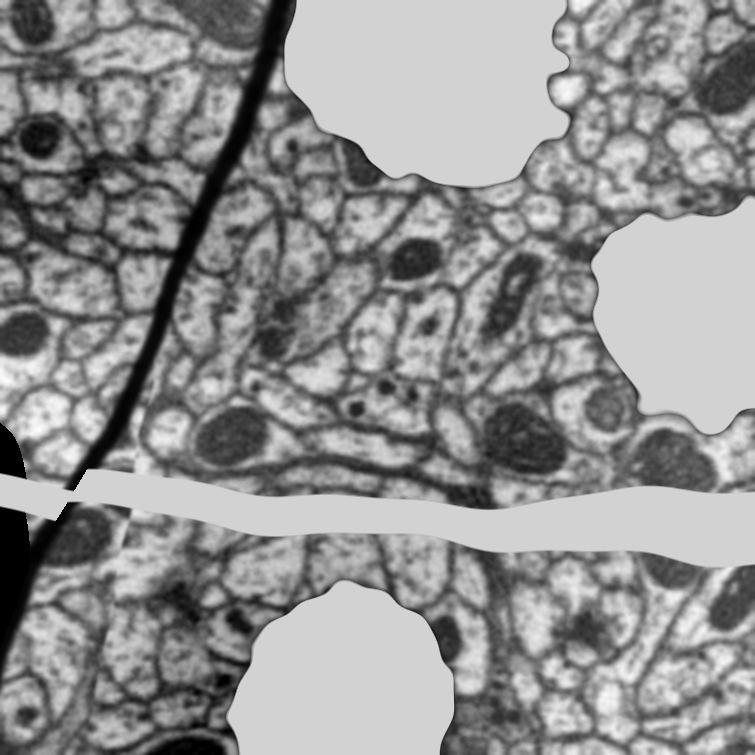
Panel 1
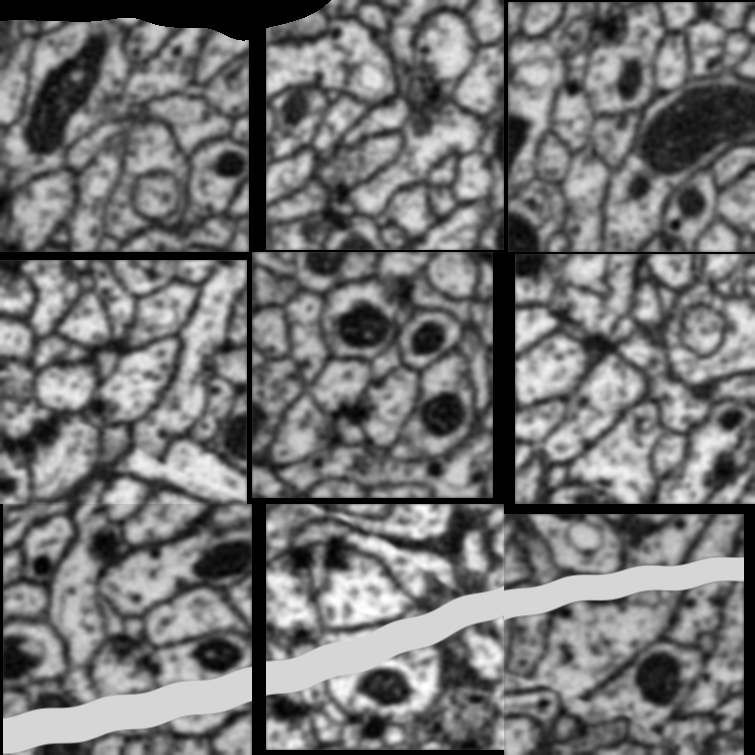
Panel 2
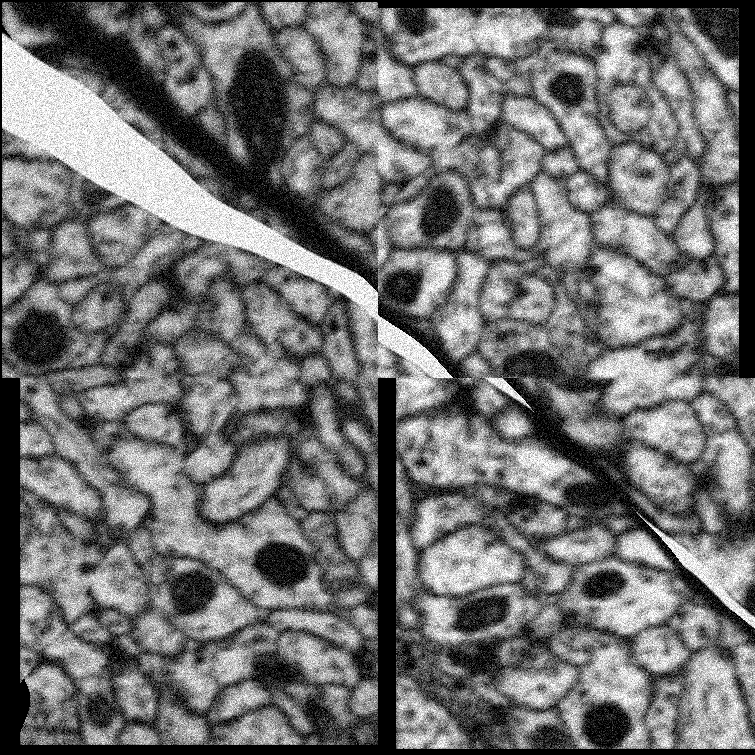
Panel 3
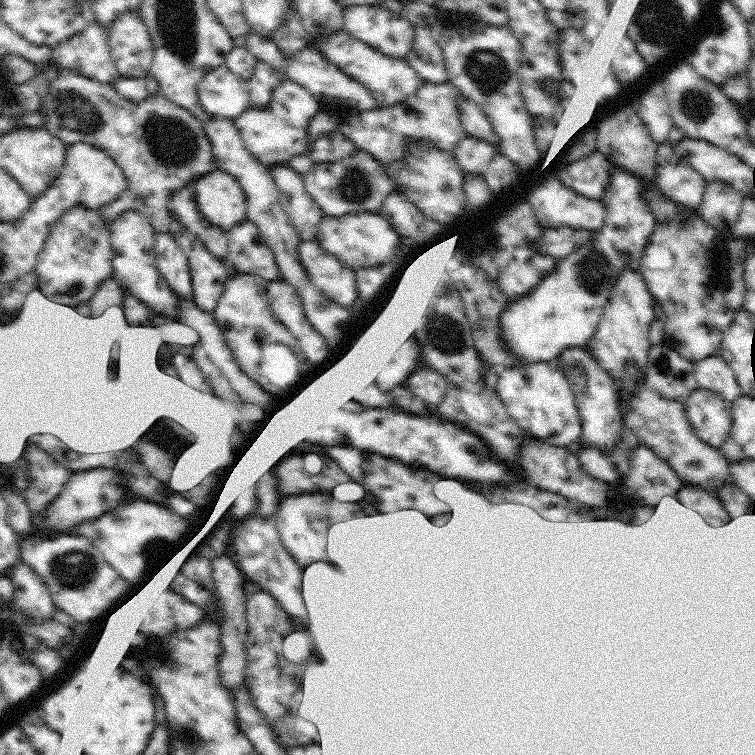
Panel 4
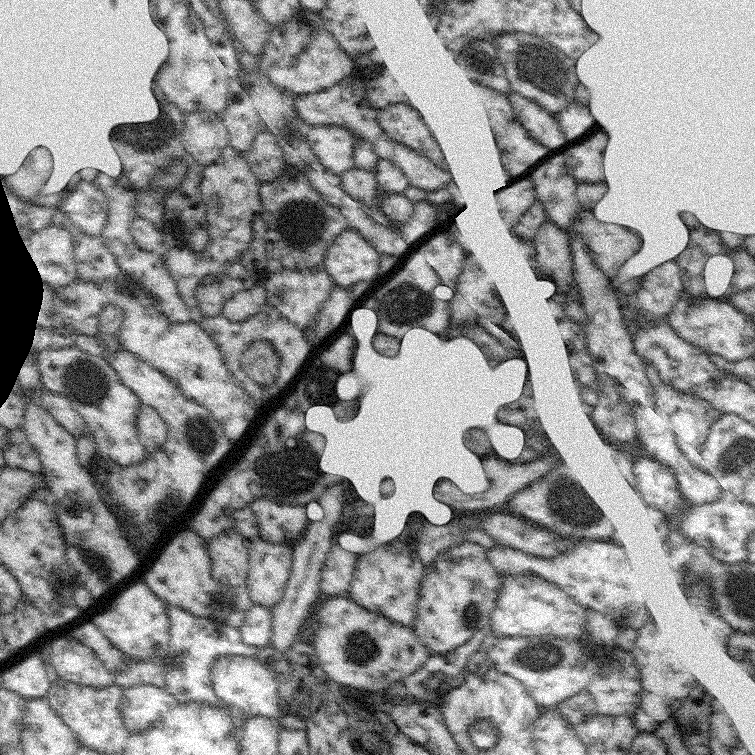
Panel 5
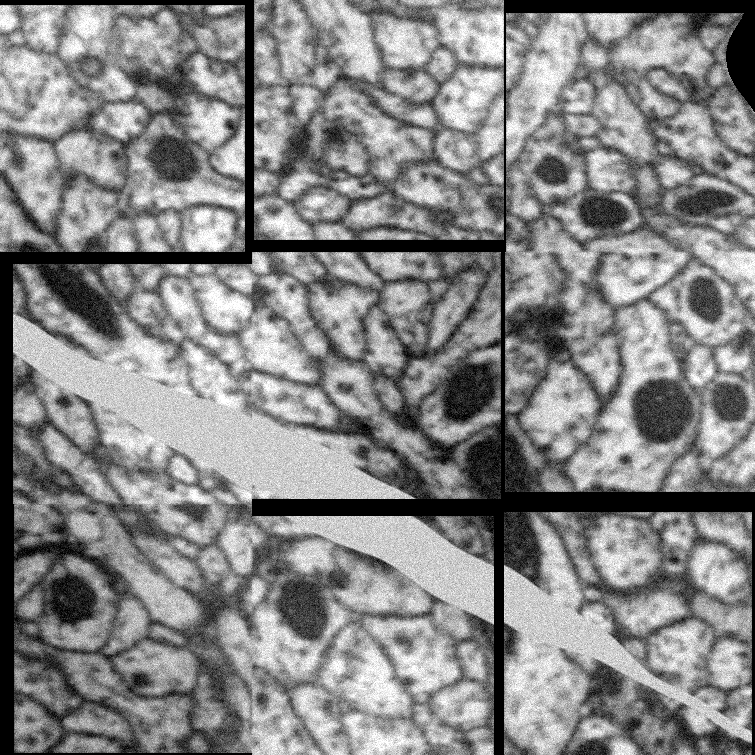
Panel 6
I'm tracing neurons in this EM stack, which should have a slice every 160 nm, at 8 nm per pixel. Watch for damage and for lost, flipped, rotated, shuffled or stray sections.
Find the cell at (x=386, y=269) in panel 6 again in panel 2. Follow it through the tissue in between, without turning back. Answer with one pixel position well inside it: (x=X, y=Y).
(x=356, y=319)

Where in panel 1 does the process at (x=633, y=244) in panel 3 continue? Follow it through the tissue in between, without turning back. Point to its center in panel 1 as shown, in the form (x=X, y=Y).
(x=212, y=236)

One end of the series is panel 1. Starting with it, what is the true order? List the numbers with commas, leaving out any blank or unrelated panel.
1, 5, 2, 3, 4, 6

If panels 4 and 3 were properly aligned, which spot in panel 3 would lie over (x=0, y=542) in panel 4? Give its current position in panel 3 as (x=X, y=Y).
(x=126, y=564)

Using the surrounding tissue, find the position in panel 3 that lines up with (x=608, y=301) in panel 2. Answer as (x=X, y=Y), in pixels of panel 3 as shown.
(x=196, y=273)

